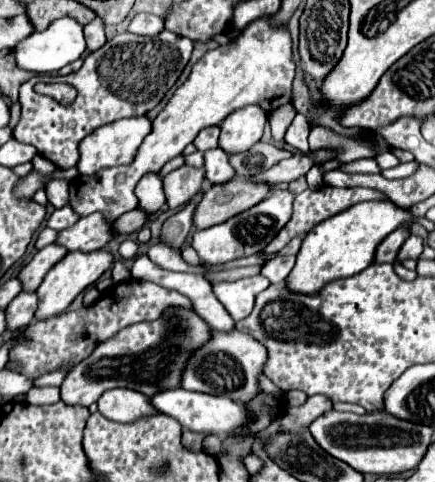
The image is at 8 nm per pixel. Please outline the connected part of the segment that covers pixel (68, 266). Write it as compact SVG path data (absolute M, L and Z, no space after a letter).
M97 249L97 251L89 251L89 253L83 253L83 251L81 253L79 251L71 253L69 251L65 255L65 259L61 259L61 263L57 263L57 267L53 267L53 271L49 271L49 275L45 275L41 287L37 289L39 307L37 307L35 317L37 319L47 319L47 317L63 313L83 289L93 285L113 265L113 259L115 259L113 253L105 251L105 249Z

